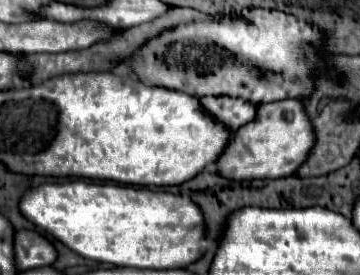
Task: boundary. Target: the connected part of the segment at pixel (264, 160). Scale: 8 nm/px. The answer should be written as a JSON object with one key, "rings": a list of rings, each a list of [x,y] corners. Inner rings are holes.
{"rings":[[[300,100],[260,104],[256,118],[236,130],[226,154],[218,158],[218,172],[232,180],[292,176],[306,162],[306,150],[310,146],[314,146],[314,126],[310,126],[310,118],[306,118]]]}

